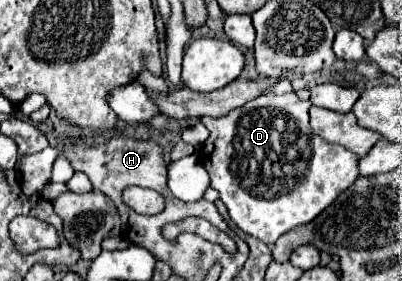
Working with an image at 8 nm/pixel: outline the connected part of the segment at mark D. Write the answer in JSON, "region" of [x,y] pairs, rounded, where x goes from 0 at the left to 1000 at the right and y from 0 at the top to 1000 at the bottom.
{"region":[[[652,338],[582,395],[562,416],[498,416],[498,431],[522,466],[522,488],[498,530],[498,566],[527,637],[527,665],[547,687],[547,708],[567,737],[577,786],[617,836],[647,851],[662,872],[682,872],[711,822],[771,794],[791,758],[801,758],[856,673],[866,673],[891,616],[891,552],[851,516],[831,516],[791,488],[766,423],[771,359],[741,352],[741,338]]]}

